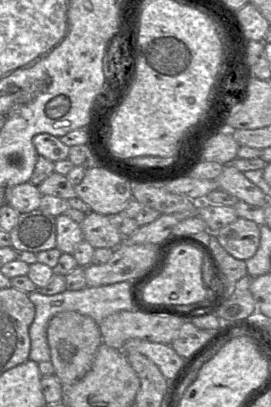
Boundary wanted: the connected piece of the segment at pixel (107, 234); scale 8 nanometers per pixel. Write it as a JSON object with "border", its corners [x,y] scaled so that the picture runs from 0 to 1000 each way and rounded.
{"border":[[[332,518],[295,553],[310,590],[347,609],[424,612],[458,595],[454,580],[406,548],[399,531]]]}

